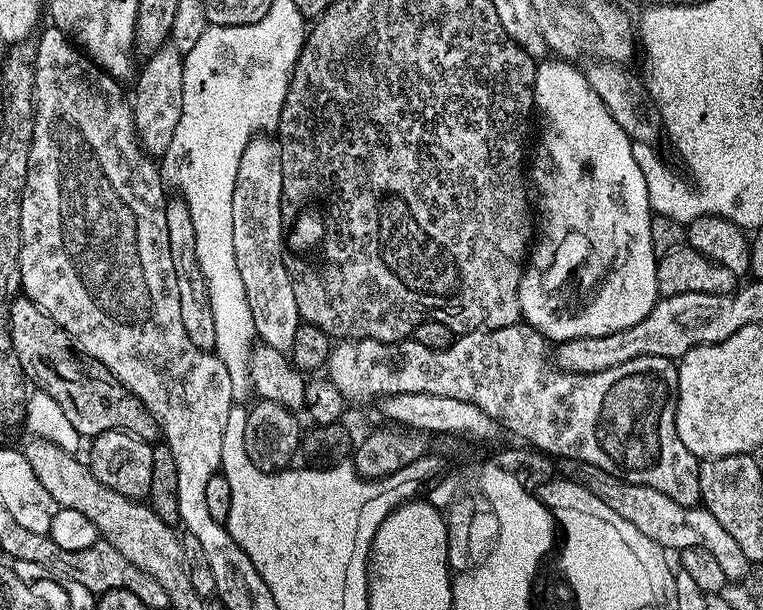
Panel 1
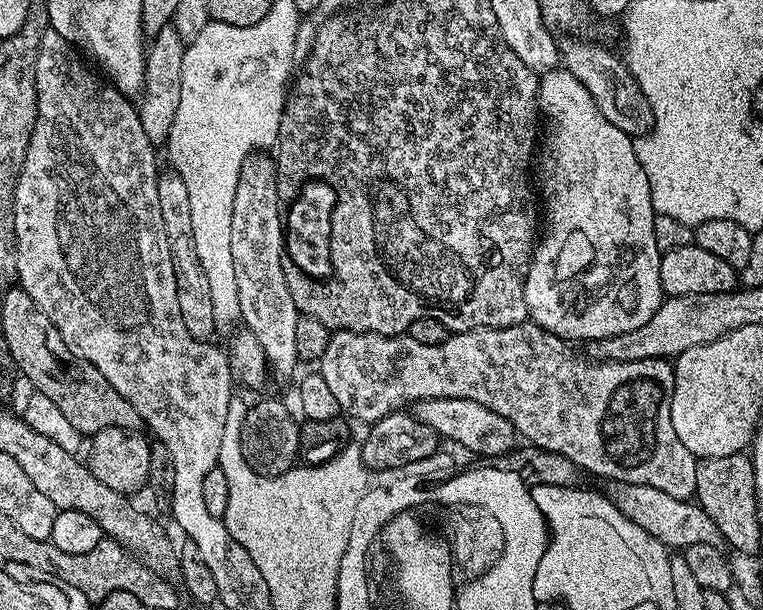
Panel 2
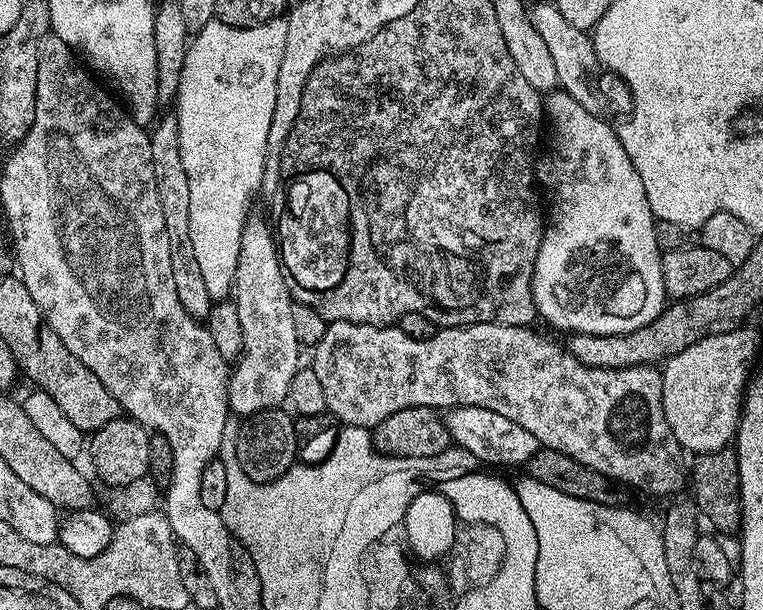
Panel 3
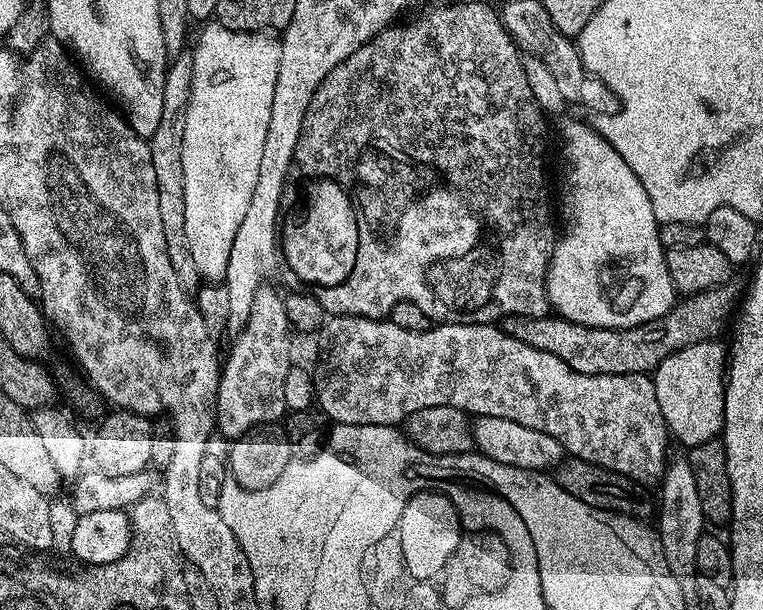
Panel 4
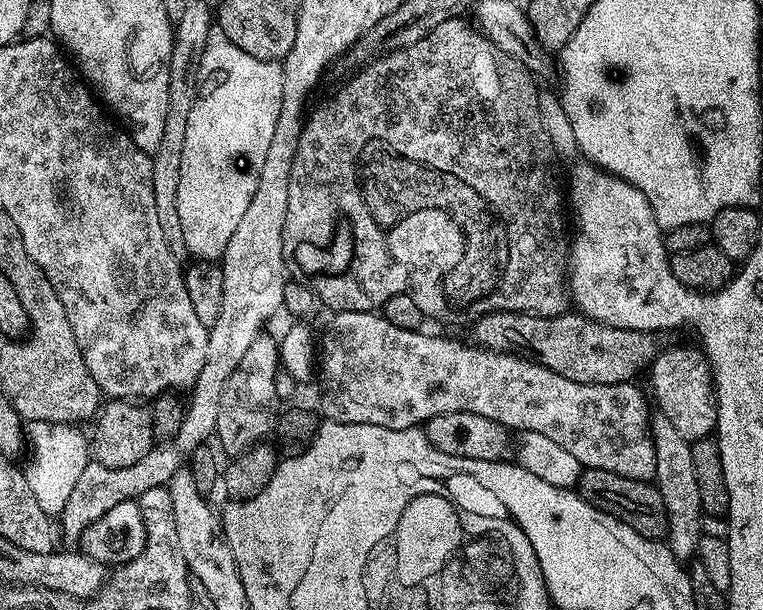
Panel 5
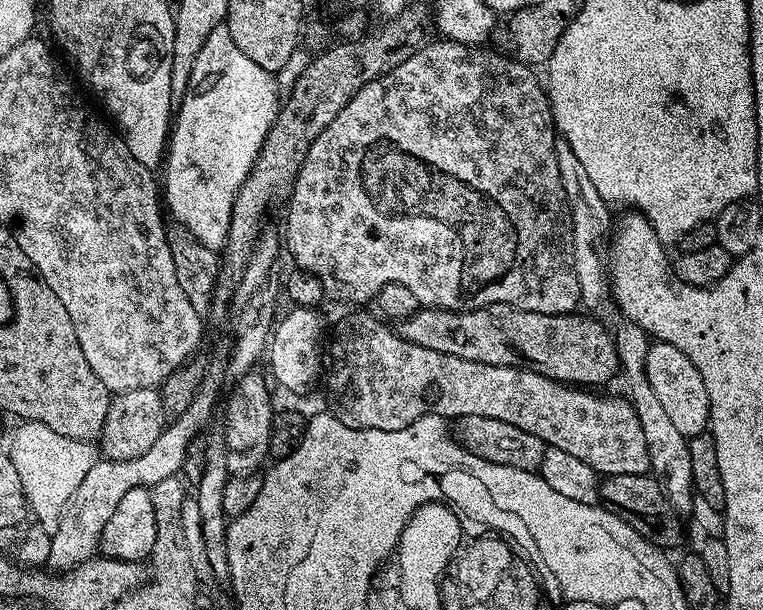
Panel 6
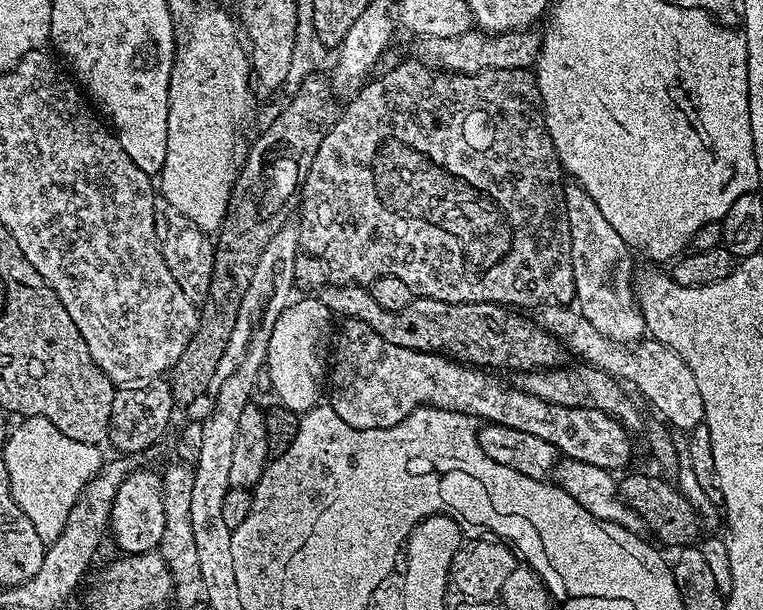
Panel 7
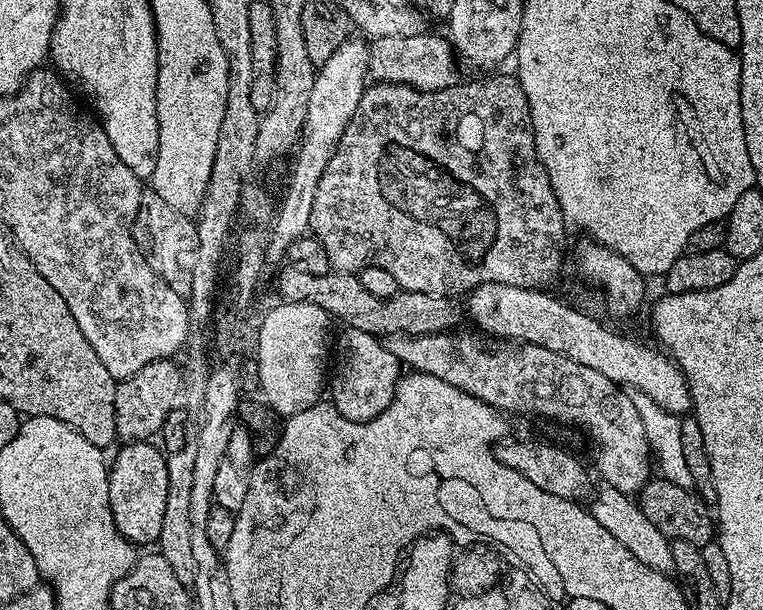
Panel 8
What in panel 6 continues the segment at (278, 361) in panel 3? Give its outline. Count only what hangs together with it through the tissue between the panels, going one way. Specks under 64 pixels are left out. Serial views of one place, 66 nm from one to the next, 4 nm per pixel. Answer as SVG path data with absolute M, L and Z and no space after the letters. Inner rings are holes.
M251 370L235 381L236 389L228 400L228 410L224 414L222 441L227 449L225 456L229 476L251 476L259 473L260 463L268 456L274 405L272 396L268 393L269 381L264 381L257 372Z

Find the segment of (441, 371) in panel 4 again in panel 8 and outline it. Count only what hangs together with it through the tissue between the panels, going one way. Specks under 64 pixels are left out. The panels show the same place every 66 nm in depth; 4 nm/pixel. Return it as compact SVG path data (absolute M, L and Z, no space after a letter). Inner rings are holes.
M345 327L343 331L334 340L334 359L330 364L330 402L346 420L359 424L379 420L396 397L396 389L401 383L400 360L390 354L381 337L371 336L366 330L357 328Z

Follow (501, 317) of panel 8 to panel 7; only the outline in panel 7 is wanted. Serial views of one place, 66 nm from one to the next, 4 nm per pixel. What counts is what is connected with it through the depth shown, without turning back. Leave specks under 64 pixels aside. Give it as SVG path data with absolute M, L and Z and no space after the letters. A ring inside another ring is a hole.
M545 304L539 312L541 328L560 341L567 351L569 348L578 355L575 357L581 361L594 368L603 368L629 385L632 383L652 403L653 410L665 420L661 420L665 425L673 429L681 428L681 433L687 434L704 422L704 403L698 391L698 378L694 378L694 370L690 370L690 366L678 358L675 348L651 338L642 339L631 346L608 340L598 334L598 330L594 330L584 315L572 306Z

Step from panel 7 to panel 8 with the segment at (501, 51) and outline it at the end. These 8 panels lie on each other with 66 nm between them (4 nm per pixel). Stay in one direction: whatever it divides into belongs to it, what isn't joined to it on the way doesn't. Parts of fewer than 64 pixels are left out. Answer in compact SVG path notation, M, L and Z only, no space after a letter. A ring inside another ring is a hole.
M443 35L391 36L379 38L371 45L368 75L373 81L386 84L408 84L420 92L438 92L453 83L457 57L454 49Z

